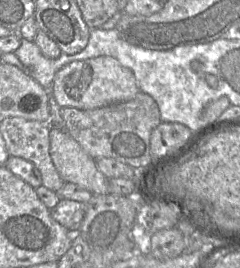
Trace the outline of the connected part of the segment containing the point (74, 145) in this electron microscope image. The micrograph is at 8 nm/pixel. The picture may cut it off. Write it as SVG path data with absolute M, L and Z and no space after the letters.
M51 127L50 156L65 183L73 183L92 195L108 194L109 179L65 129Z

